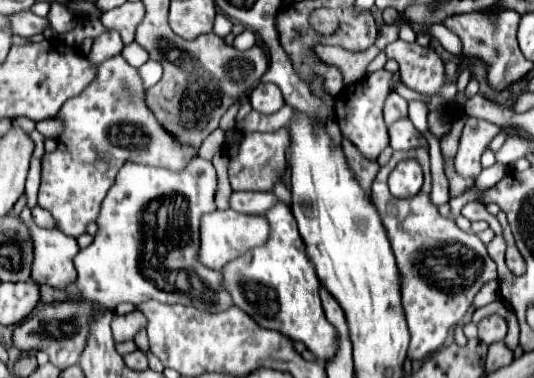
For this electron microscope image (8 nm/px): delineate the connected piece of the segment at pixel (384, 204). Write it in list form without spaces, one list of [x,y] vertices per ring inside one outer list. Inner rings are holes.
[[[417,147],[407,151],[393,151],[391,161],[379,169],[375,177],[375,195],[371,185],[371,199],[383,219],[391,247],[397,259],[397,267],[403,279],[403,309],[411,331],[411,343],[407,351],[409,361],[421,361],[437,353],[453,329],[461,323],[463,313],[473,305],[473,297],[485,281],[485,245],[473,233],[461,231],[453,219],[443,217],[429,199],[431,193],[431,171],[429,171],[429,149]],[[407,157],[415,157],[425,175],[425,183],[415,197],[397,199],[387,189],[387,177],[393,167]]]

